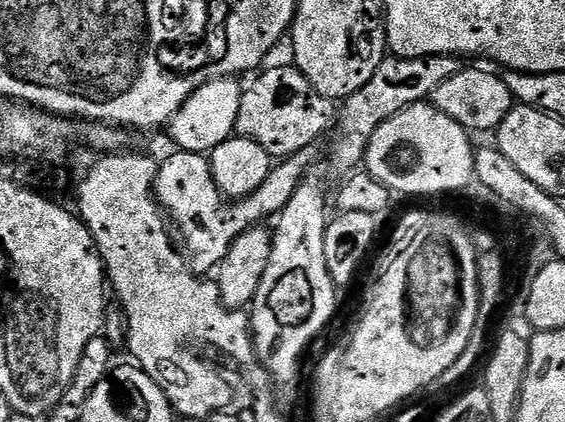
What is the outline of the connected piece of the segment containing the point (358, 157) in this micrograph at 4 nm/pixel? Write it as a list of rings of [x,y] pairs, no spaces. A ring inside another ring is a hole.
[[[387,54],[386,60],[376,69],[372,81],[364,85],[352,97],[348,97],[341,104],[340,114],[336,119],[336,132],[338,136],[334,139],[334,144],[330,147],[330,159],[340,170],[350,173],[354,167],[363,162],[366,157],[366,150],[370,144],[372,133],[384,121],[388,121],[396,113],[400,113],[404,108],[411,107],[413,103],[421,103],[429,100],[430,95],[436,89],[436,85],[444,85],[448,77],[456,77],[464,69],[461,58],[452,55],[433,55],[423,59],[401,59],[399,55]]]

